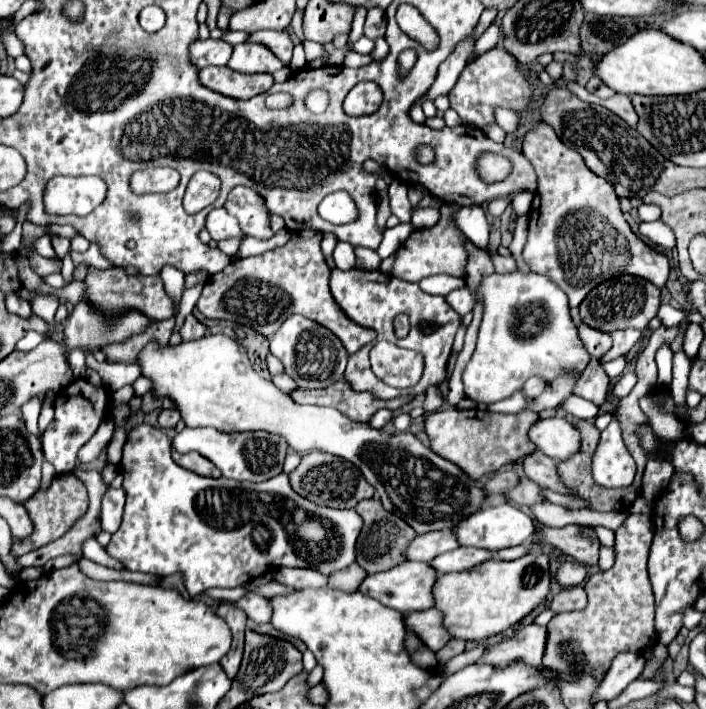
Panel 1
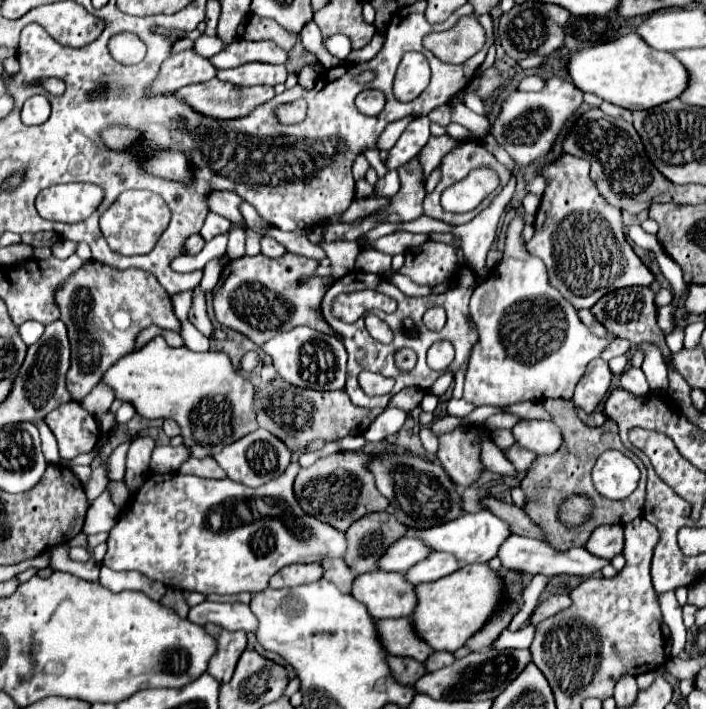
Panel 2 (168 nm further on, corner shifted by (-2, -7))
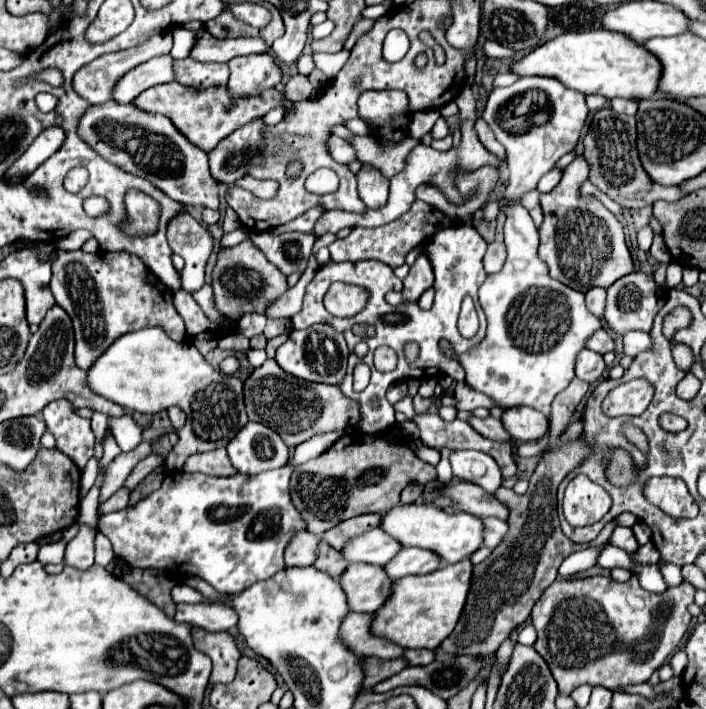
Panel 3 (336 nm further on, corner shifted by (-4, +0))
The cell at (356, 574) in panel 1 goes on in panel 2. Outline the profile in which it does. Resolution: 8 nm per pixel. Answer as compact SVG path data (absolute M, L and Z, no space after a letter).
M325 559L321 565L323 565L323 577L327 581L335 583L341 593L349 593L351 591L351 583L353 583L355 575L343 563L343 559Z

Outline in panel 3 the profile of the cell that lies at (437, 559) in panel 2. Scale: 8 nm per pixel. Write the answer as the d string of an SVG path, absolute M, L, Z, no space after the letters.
M403 548L387 566L385 572L399 580L409 574L431 574L441 568L441 558L433 556L433 552L425 552L425 548Z

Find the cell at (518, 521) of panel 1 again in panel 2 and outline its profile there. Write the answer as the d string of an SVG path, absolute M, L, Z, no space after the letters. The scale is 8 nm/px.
M477 511L477 513L465 513L449 523L443 525L435 525L429 529L415 529L413 535L417 539L421 539L429 549L433 551L445 551L451 553L459 565L469 565L469 563L487 563L489 559L493 559L499 551L499 543L503 543L503 539L507 539L509 527L507 523L503 523L501 519L497 519L497 515L493 515L491 511Z

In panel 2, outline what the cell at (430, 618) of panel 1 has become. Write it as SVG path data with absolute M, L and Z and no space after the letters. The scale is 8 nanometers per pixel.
M409 617L375 621L375 629L377 629L377 637L379 637L383 649L385 649L389 655L411 657L411 659L417 659L417 661L425 661L427 655L433 653L433 651L427 647L427 643L423 643L423 641L415 635Z

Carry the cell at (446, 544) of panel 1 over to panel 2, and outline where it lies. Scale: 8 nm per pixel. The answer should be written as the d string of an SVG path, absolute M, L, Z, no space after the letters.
M405 535L385 549L385 553L381 555L377 565L381 571L403 573L403 571L407 571L407 567L413 567L415 563L419 563L419 559L425 559L429 553L431 551L427 551L427 547L423 547L423 543Z

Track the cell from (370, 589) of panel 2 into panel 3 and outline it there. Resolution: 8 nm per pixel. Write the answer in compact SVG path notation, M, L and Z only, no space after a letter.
M351 564L339 578L353 612L377 612L393 592L393 580L381 566Z

